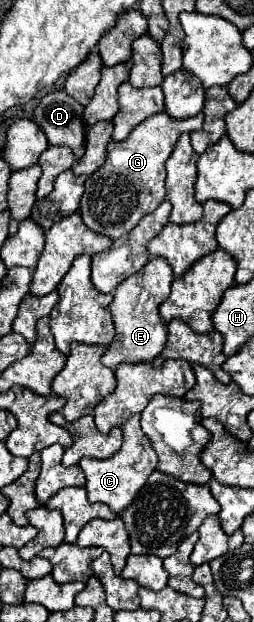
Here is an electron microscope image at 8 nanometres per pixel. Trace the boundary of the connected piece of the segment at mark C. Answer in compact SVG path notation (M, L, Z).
M132 416L122 426L122 432L124 432L124 442L122 442L120 452L116 452L114 456L106 458L106 460L88 460L88 458L80 460L80 468L86 474L88 500L92 500L92 502L104 502L116 514L124 512L134 502L134 498L138 496L138 492L146 484L148 476L154 472L156 462L158 462L156 452L152 450L146 434L140 428L140 416Z

